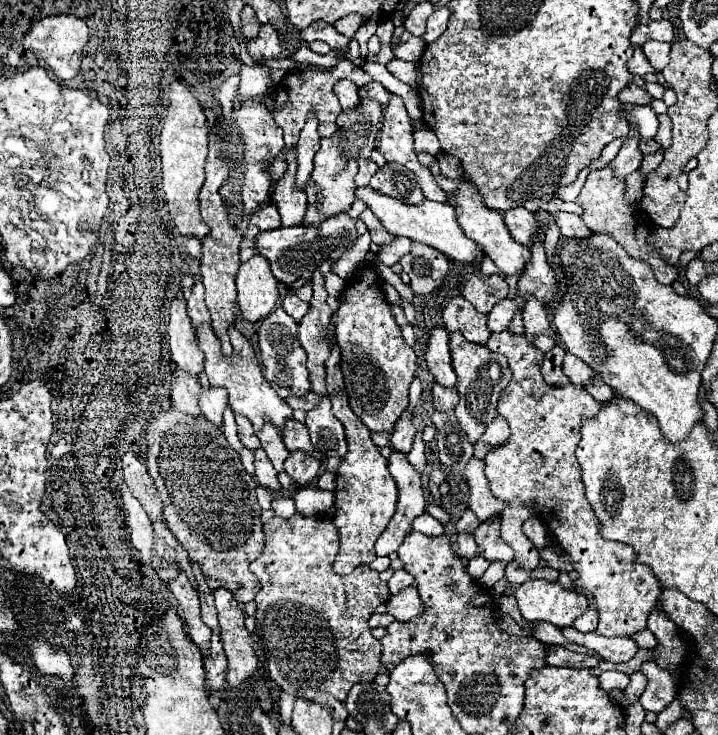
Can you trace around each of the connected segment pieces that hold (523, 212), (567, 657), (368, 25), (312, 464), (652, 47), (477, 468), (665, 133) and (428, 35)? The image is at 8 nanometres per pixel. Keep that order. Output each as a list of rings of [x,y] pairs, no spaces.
[[[517,207],[517,209],[509,209],[503,215],[503,221],[511,233],[511,237],[521,243],[521,245],[529,245],[531,243],[531,235],[535,233],[537,221],[535,215],[531,211],[527,211],[525,207]]]
[[[553,645],[549,651],[547,651],[547,665],[557,665],[557,667],[587,667],[587,669],[593,669],[599,665],[599,657],[593,657],[593,655],[585,655],[585,653],[573,653],[573,651],[567,651],[565,647],[559,647],[559,645]]]
[[[368,20],[358,29],[354,36],[359,43],[362,59],[366,58],[368,54],[367,43],[369,38],[376,33],[377,27],[378,24],[375,21]]]
[[[293,451],[285,459],[285,471],[293,479],[293,483],[301,487],[311,485],[319,477],[319,469],[321,469],[321,461],[311,455],[305,455],[303,451]]]
[[[647,41],[643,45],[643,51],[649,59],[649,63],[655,67],[655,71],[661,71],[663,67],[669,65],[669,43],[659,43],[659,41]]]
[[[473,457],[469,461],[469,465],[465,467],[465,475],[467,475],[469,491],[471,491],[469,507],[475,511],[475,515],[481,521],[487,521],[493,513],[501,513],[505,509],[505,503],[501,503],[495,495],[491,495],[489,481],[485,479],[483,467],[485,467],[485,463]]]
[[[659,115],[659,128],[654,140],[662,148],[668,149],[671,146],[672,139],[672,121],[669,115]]]
[[[447,7],[433,11],[433,15],[427,19],[427,31],[421,39],[425,43],[433,43],[447,29],[447,21],[449,21],[449,9]]]

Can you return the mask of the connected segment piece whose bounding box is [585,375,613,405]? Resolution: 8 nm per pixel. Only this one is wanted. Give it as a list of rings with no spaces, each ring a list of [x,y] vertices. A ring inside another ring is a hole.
[[[599,375],[593,377],[593,383],[585,385],[585,391],[591,393],[601,405],[605,405],[605,403],[609,403],[613,399],[613,389]]]

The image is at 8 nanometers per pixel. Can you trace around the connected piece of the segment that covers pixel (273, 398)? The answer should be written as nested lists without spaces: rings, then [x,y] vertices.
[[[211,325],[197,327],[195,329],[195,337],[197,337],[197,343],[199,343],[201,351],[205,353],[205,373],[209,377],[209,383],[211,383],[211,387],[225,387],[227,389],[227,393],[229,393],[229,407],[235,413],[245,415],[251,421],[255,431],[259,431],[263,427],[265,419],[273,421],[277,429],[283,429],[285,421],[293,417],[293,409],[289,405],[285,405],[285,401],[263,379],[261,365],[257,361],[257,355],[253,351],[251,343],[235,327],[229,327],[229,337],[231,337],[233,353],[227,357],[227,355],[223,355],[221,343],[219,343],[217,335],[213,333]]]

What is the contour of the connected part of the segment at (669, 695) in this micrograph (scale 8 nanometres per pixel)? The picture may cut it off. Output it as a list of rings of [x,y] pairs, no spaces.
[[[653,659],[643,661],[641,673],[645,673],[645,677],[649,679],[649,685],[647,685],[647,689],[639,701],[641,701],[645,711],[661,713],[675,699],[678,681],[669,671],[657,667],[657,663]]]

